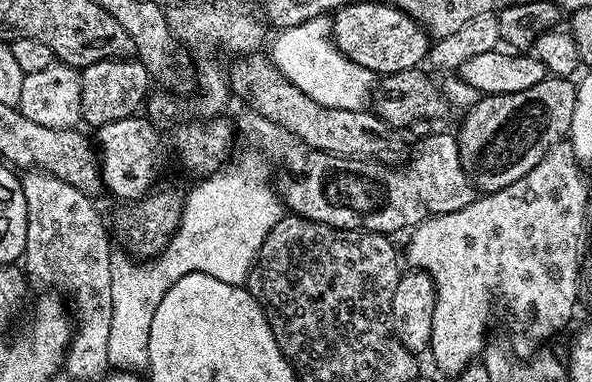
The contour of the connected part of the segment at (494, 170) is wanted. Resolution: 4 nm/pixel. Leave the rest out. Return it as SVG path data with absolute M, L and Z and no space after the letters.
M547 75L526 91L481 96L479 103L463 114L464 126L458 132L460 158L477 190L485 194L510 187L569 136L576 86L575 80Z

